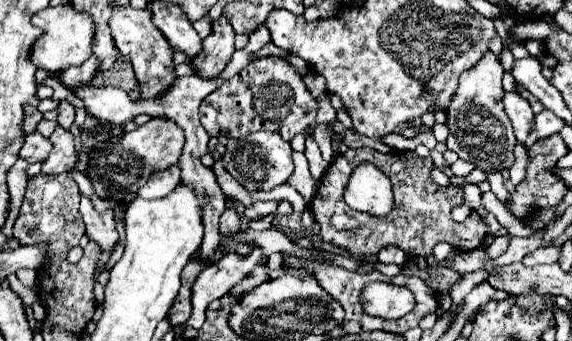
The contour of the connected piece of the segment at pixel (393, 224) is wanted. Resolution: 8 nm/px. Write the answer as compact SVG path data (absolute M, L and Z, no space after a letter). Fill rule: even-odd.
M369 147L361 149L347 149L341 155L335 155L329 169L319 181L319 189L311 199L309 211L313 213L315 221L319 223L321 239L329 245L335 245L343 251L349 251L353 257L369 257L377 255L383 247L395 245L403 249L409 257L427 257L431 255L433 247L441 241L449 243L461 251L473 251L483 245L487 237L487 225L483 223L477 211L471 211L469 219L463 223L455 223L449 217L449 211L455 205L463 203L463 189L461 187L439 187L429 177L431 159L419 157L415 151L393 151L389 155L373 151ZM371 161L381 167L393 183L395 191L395 207L385 217L371 217L359 211L353 211L343 201L343 185L346 185L353 169L363 163Z

